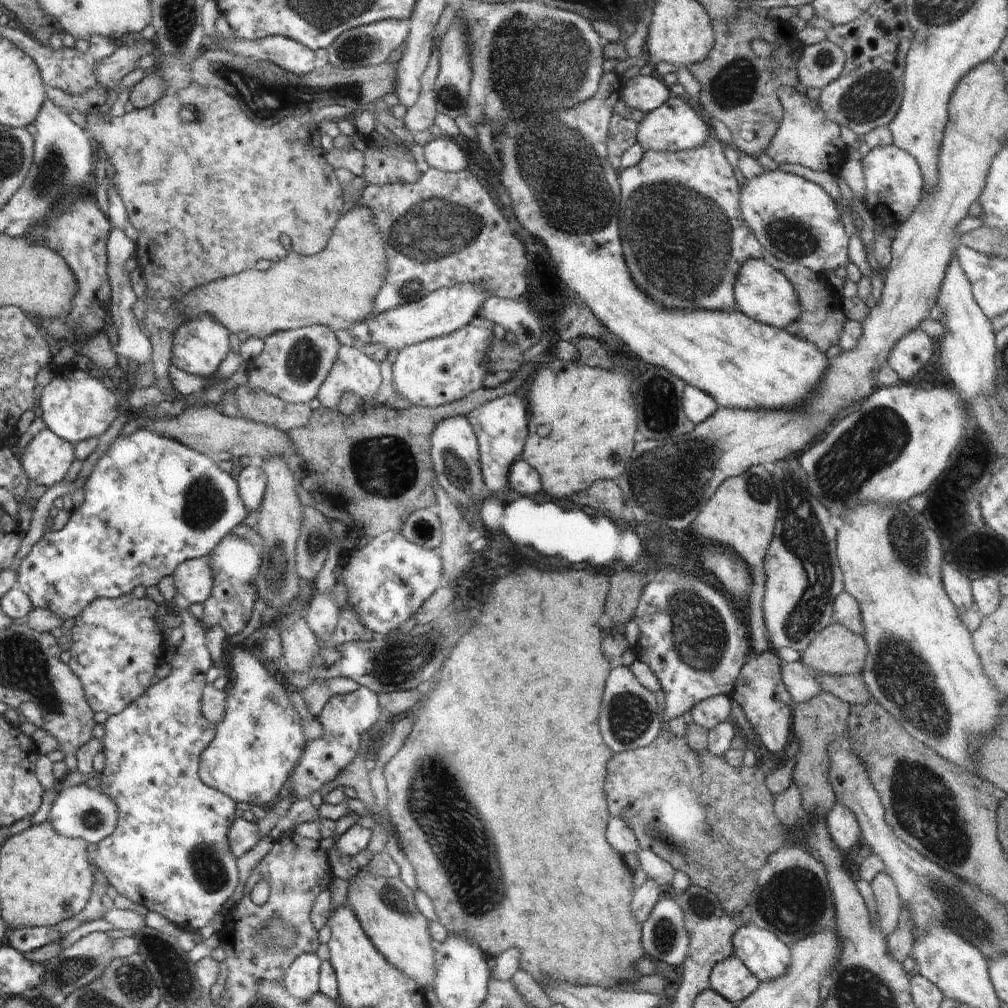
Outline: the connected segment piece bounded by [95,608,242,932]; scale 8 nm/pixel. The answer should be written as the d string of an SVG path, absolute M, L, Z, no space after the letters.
M189 608L182 612L181 618L182 643L180 647L176 648L176 653L170 663L171 674L162 678L158 684L154 684L154 687L151 687L141 698L134 700L134 703L130 704L125 711L110 715L104 723L106 734L101 742L104 744L103 754L106 758L106 768L104 768L103 776L100 776L99 785L102 793L117 802L119 823L113 835L97 844L95 862L98 864L100 872L106 876L109 886L118 892L118 896L125 897L134 904L141 904L146 910L160 914L174 922L182 931L190 932L190 930L206 928L206 926L214 924L214 920L219 919L219 912L223 912L222 908L226 908L226 904L230 904L230 896L234 896L234 892L238 892L238 884L242 884L242 868L238 868L239 857L230 852L230 844L228 844L228 826L233 825L236 802L232 797L226 796L224 792L210 788L204 781L201 781L200 776L201 753L212 743L214 732L217 731L216 726L208 722L200 710L202 708L200 706L202 690L204 690L204 686L207 686L204 678L210 668L210 654L206 648L202 648L208 644L206 642L207 630L202 628L202 624L191 614Z

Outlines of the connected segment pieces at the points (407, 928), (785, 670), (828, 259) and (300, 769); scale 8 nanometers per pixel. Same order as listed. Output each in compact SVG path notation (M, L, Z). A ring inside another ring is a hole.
M364 869L349 882L346 905L355 913L367 938L392 968L414 980L422 990L430 990L436 978L435 943L428 920L415 904L413 892L399 878L374 878Z
M800 661L794 663L782 662L781 676L786 690L792 696L794 706L812 700L816 694L823 691L815 674Z
M782 171L765 172L748 179L739 188L740 209L743 222L754 232L758 242L774 254L783 266L786 264L798 264L815 272L834 271L838 266L846 267L849 261L848 243L840 210L836 207L833 199L820 187L800 176Z
M360 687L350 694L338 694L329 698L319 719L324 727L320 738L309 737L299 764L291 773L292 792L294 800L309 798L312 792L324 793L331 787L331 782L347 765L354 762L360 750L362 735L370 732L380 718L380 702L377 694L366 687Z

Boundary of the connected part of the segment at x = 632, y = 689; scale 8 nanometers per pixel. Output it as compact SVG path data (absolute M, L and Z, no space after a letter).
M620 666L610 672L602 696L602 710L598 722L604 742L614 752L626 752L652 744L661 732L663 721L654 694L638 682L628 667Z

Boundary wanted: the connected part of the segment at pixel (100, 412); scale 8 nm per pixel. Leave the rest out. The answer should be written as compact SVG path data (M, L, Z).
M74 365L56 367L54 373L52 382L44 387L39 405L46 428L73 445L99 437L118 416L114 394L89 371L78 370Z

